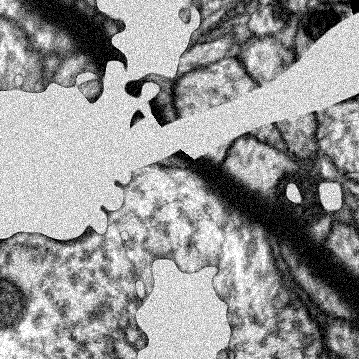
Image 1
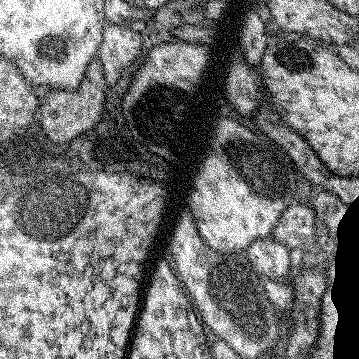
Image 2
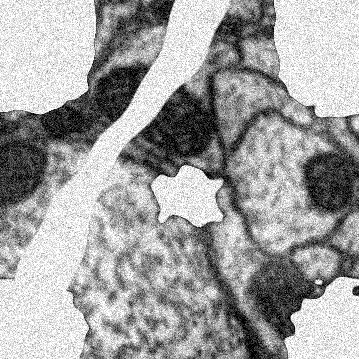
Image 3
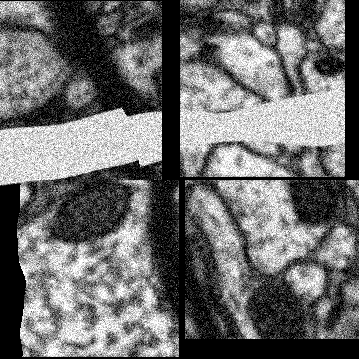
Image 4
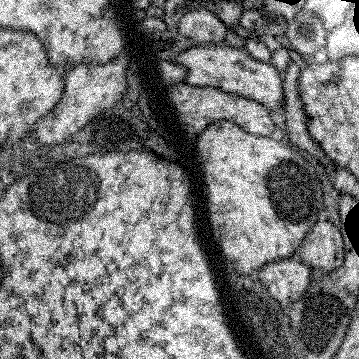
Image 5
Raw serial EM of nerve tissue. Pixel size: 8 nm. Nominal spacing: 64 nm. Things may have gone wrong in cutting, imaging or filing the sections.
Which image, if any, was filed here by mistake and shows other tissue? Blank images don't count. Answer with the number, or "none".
none

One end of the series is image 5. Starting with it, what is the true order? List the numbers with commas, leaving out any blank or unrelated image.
5, 3, 4, 2, 1

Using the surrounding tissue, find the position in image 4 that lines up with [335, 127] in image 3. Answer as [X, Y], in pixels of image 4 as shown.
[301, 160]

